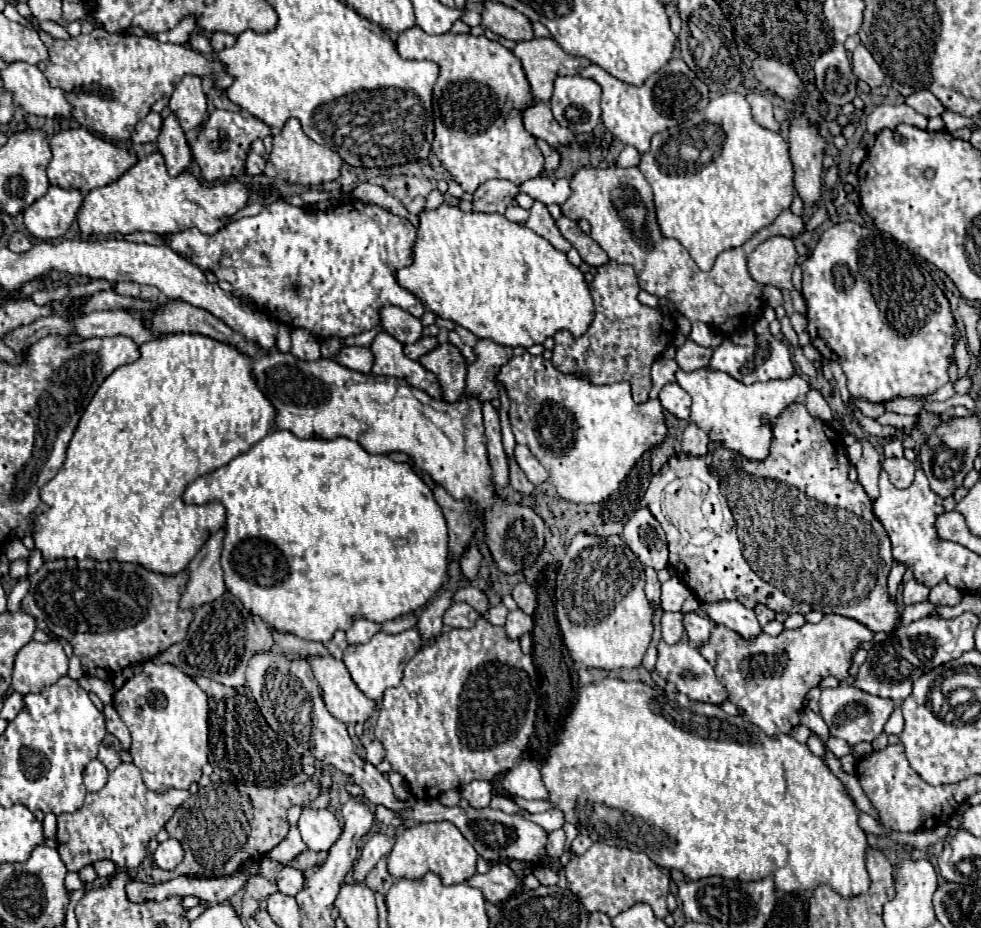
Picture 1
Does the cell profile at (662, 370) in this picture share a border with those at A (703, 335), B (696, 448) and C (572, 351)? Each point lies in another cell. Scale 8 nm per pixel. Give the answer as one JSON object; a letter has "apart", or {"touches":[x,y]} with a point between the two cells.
{"A":"apart","B":"apart","C":{"touches":[650,376]}}

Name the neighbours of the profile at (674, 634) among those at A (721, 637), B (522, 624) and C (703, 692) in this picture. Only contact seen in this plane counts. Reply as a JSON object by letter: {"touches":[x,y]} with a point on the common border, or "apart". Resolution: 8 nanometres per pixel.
{"A":"apart","B":"apart","C":{"touches":[668,642]}}

